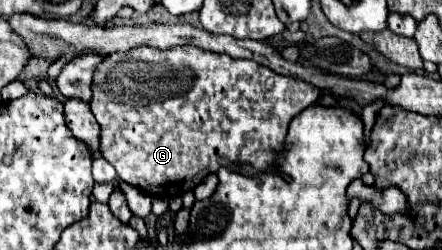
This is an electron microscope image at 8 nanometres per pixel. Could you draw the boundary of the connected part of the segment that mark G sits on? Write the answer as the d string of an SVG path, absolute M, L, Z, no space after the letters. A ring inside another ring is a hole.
M132 48L126 52L112 52L106 54L106 58L96 66L94 70L94 78L92 78L92 98L90 98L90 108L92 114L96 116L98 124L100 124L100 154L116 168L116 174L130 186L146 192L148 196L158 196L158 198L174 198L180 196L184 192L190 192L198 186L200 176L206 174L214 174L218 170L218 162L224 166L232 166L234 162L240 162L240 166L244 166L244 174L250 176L260 176L264 172L270 172L276 168L276 154L284 148L286 142L286 132L288 132L288 124L294 116L298 116L304 108L312 106L318 98L320 98L320 90L316 86L312 86L310 82L298 80L298 78L290 78L290 76L282 76L266 66L260 66L256 62L250 60L236 60L230 58L228 54L214 54L210 50L202 50L202 48L168 48L168 50L156 50L156 48Z

